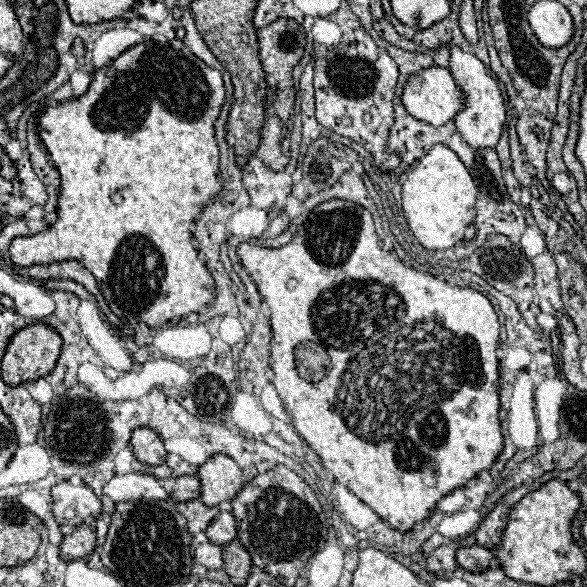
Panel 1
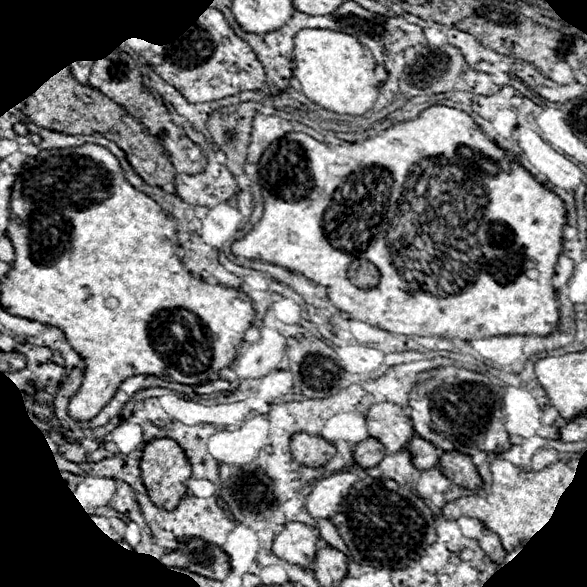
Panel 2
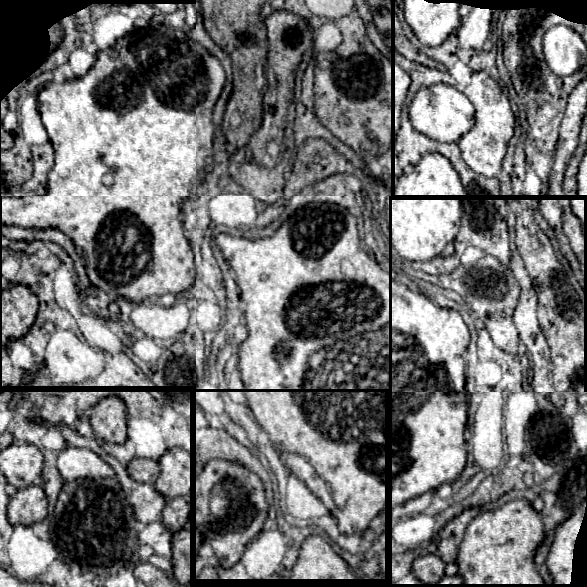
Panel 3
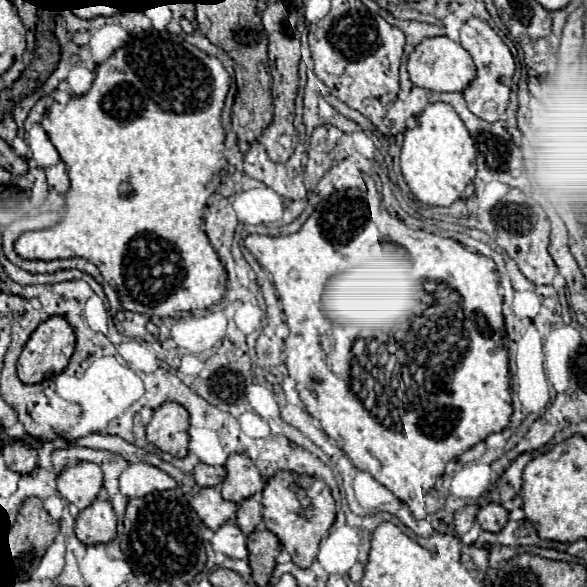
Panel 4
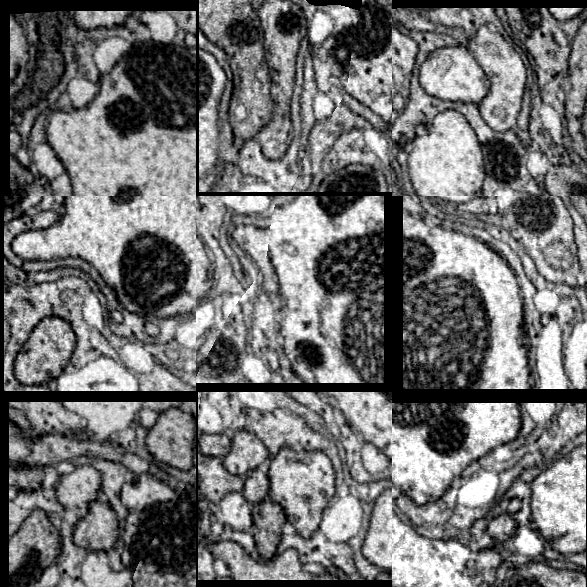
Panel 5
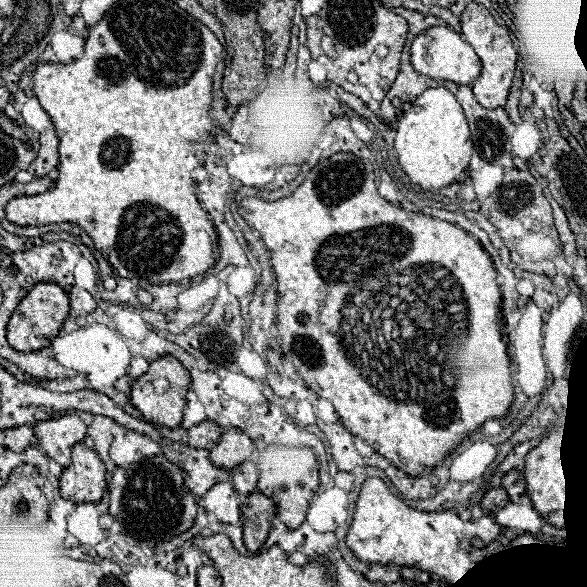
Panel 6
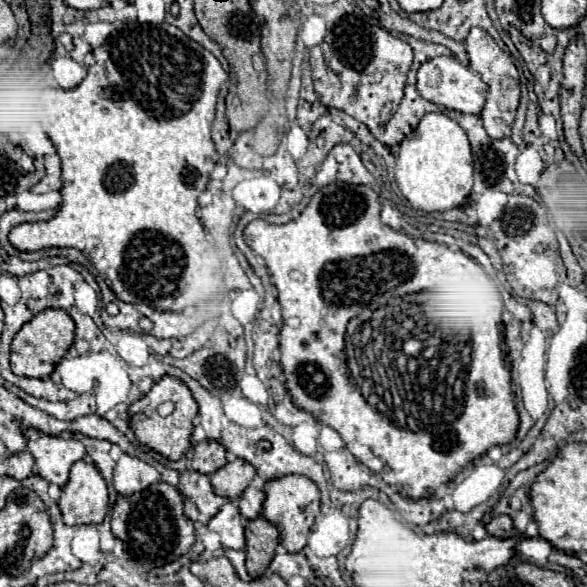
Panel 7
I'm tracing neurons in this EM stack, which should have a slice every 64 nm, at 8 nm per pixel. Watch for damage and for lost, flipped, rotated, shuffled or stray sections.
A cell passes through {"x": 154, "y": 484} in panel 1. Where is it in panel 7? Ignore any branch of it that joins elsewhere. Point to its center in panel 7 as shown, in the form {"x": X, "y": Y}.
{"x": 132, "y": 475}

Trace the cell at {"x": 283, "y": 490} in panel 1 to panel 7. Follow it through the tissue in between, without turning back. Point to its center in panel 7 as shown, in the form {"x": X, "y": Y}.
{"x": 292, "y": 503}

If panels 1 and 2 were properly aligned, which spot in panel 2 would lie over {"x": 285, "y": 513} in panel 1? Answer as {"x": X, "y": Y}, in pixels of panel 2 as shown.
{"x": 454, "y": 401}

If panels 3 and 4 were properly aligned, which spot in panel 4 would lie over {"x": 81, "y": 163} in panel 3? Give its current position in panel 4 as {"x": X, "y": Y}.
{"x": 94, "y": 178}

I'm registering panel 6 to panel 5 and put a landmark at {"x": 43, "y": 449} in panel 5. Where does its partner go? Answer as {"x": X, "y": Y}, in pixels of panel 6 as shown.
{"x": 31, "y": 402}

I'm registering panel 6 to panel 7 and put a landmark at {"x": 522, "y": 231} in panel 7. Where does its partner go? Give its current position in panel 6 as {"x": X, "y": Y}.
{"x": 521, "y": 205}

